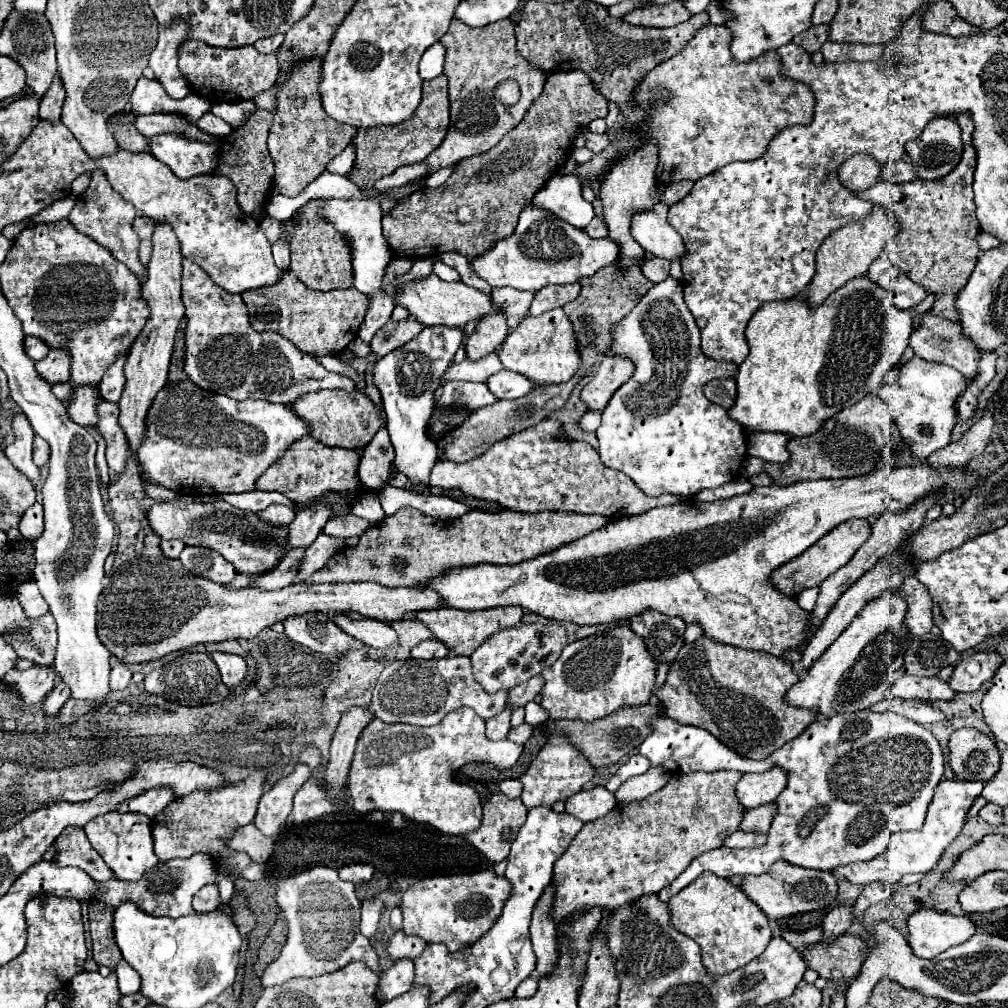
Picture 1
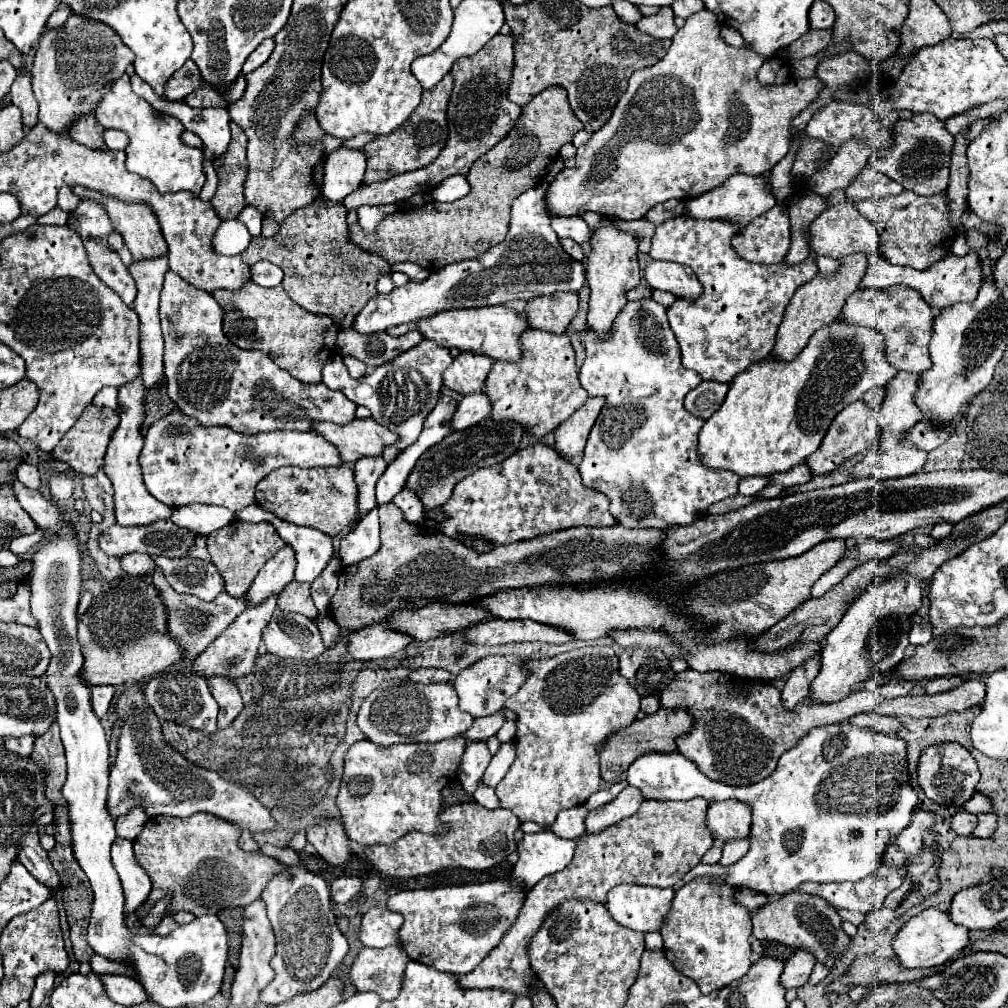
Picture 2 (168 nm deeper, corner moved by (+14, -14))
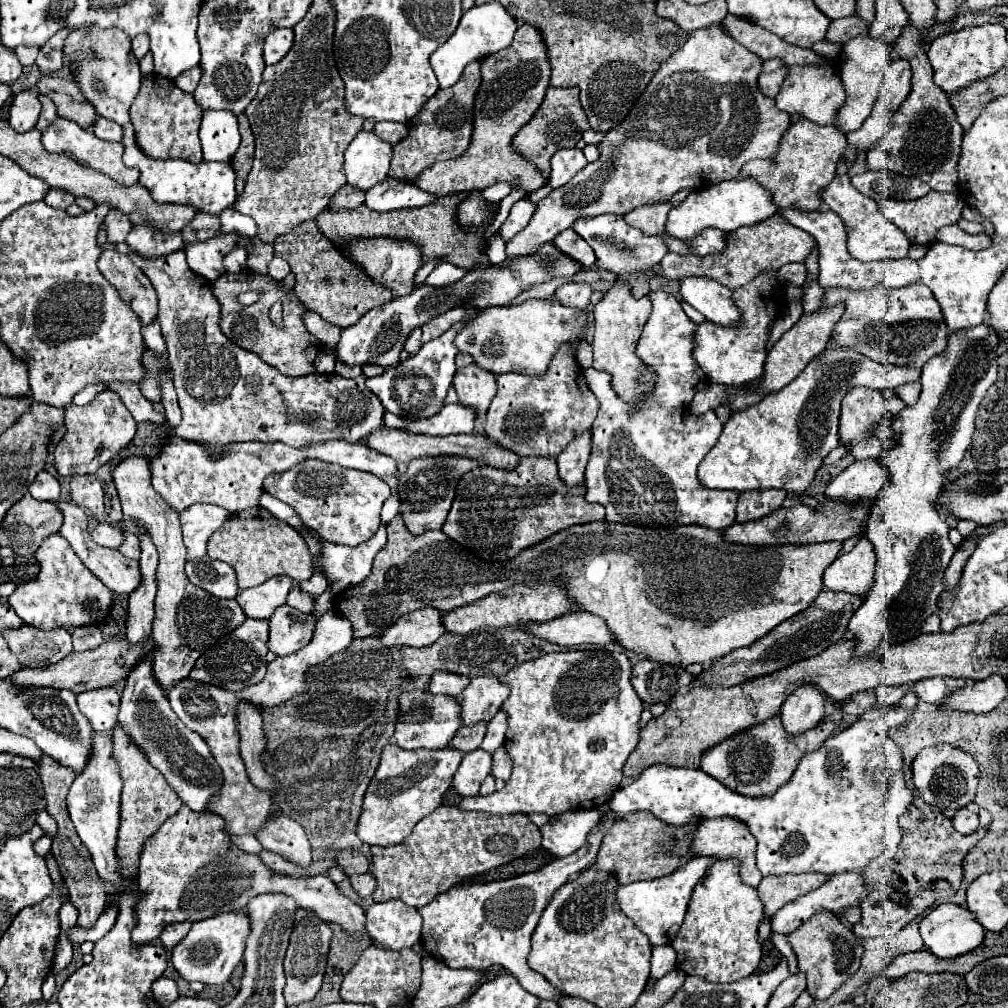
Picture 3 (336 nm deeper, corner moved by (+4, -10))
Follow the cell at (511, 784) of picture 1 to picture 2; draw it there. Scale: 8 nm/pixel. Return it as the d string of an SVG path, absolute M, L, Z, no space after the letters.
M480 783L478 789L474 791L474 801L480 803L482 807L486 807L486 809L498 809L496 807L496 793L494 793L494 789L484 785L484 783Z

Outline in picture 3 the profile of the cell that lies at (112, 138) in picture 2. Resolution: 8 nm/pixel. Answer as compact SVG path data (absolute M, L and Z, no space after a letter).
M98 117L92 125L92 131L104 141L122 141L122 127L110 119Z

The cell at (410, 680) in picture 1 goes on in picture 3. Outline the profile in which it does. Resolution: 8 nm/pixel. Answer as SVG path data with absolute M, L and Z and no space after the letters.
M410 691L400 697L400 715L396 723L394 741L402 749L444 749L460 729L460 703L446 695L432 695L430 691Z

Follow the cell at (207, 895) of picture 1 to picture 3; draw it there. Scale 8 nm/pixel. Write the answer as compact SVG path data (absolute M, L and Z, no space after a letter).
M184 921L184 923L176 923L176 925L168 925L162 935L160 935L160 941L162 945L166 947L166 951L172 951L172 947L176 947L176 943L180 943L180 939L184 939L184 935L190 931L190 921Z

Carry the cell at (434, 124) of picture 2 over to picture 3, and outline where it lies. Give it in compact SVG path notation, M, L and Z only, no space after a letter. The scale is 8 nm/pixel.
M472 61L466 65L460 81L450 89L440 89L434 97L430 97L420 113L408 123L408 137L402 139L398 145L394 145L392 165L390 165L390 177L402 179L408 183L416 183L418 175L432 167L436 161L442 159L454 159L460 157L470 141L472 141L472 127L474 127L474 97L480 87L480 61Z

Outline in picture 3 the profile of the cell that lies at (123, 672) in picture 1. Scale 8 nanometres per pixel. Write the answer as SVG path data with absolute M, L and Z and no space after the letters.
M114 687L92 689L78 695L78 707L92 723L94 731L108 733L118 723L120 695Z

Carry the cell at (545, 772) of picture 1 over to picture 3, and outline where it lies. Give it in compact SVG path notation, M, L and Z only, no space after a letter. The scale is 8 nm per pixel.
M566 651L548 653L534 661L516 665L500 681L510 687L502 711L508 715L506 751L512 759L512 777L502 791L488 797L470 797L460 801L462 811L486 813L562 813L568 809L594 809L612 799L622 781L622 767L638 745L640 713L646 707L632 683L632 663L620 651Z

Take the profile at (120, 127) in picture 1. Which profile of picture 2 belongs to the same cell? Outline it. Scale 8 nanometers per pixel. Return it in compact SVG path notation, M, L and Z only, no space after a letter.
M86 115L86 117L80 117L70 127L70 137L74 137L74 141L78 141L86 147L106 149L106 143L102 143L102 131L104 131L104 127L94 119L94 115Z

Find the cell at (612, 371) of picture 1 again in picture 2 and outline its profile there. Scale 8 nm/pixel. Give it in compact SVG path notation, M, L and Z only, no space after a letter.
M588 397L588 401L580 407L580 411L574 413L574 417L566 419L566 423L562 423L554 437L556 437L556 443L554 443L554 449L558 453L562 453L566 459L572 459L576 455L582 455L584 451L584 445L586 445L586 439L588 439L588 433L602 409L602 403L604 399L598 399L598 397Z

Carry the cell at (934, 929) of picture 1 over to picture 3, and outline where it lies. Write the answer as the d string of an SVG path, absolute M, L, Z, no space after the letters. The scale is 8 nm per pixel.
M944 903L944 905L938 905L932 913L928 913L920 921L920 935L924 939L926 949L930 949L936 957L952 959L976 949L984 941L984 927L978 923L976 915L972 915L966 907Z

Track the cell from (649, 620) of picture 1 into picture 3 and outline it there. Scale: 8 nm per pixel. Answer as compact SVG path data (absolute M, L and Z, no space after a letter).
M638 661L632 667L632 687L646 705L668 703L680 689L688 689L694 675L682 667L670 667L654 661Z

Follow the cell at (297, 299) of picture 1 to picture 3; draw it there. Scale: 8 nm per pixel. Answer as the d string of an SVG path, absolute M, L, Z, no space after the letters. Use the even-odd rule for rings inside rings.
M248 269L230 275L230 273L222 273L214 283L212 283L212 293L216 295L218 303L220 303L220 331L238 347L252 351L256 355L260 355L262 361L266 361L268 365L276 367L282 375L290 375L290 377L300 377L300 375L310 375L314 373L314 365L312 359L318 355L318 351L322 351L322 343L310 335L306 331L306 327L302 325L302 313L306 311L306 307L298 301L298 299L286 299L284 289L270 277L264 275L256 275ZM260 289L264 291L264 295L260 297L260 301L256 301L254 305L244 307L238 301L238 295L242 291L254 291ZM282 301L282 325L274 325L270 319L270 307Z

